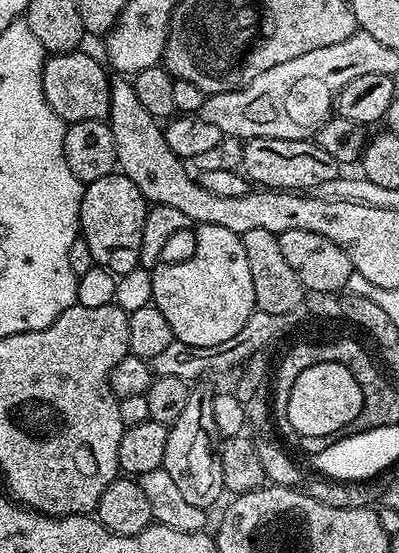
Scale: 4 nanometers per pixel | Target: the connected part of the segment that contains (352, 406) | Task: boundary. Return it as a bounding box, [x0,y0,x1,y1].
[288,363,363,439]

